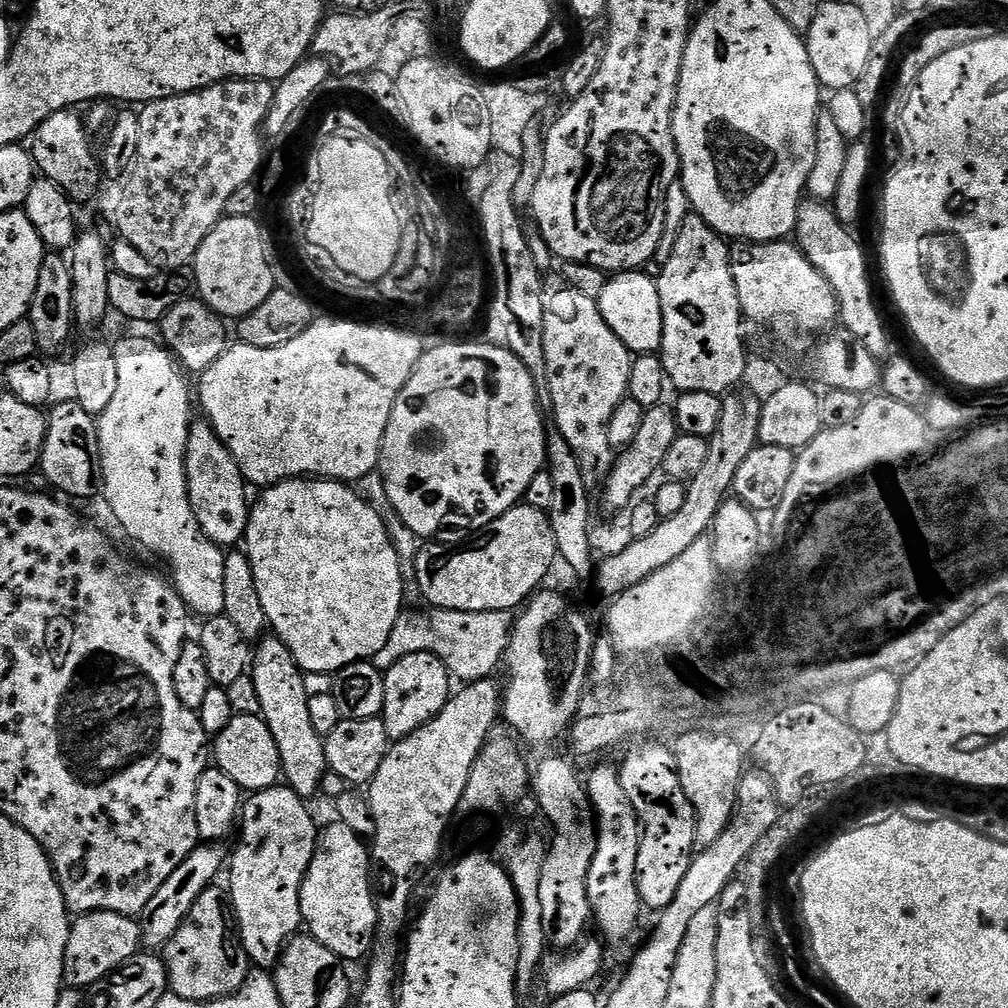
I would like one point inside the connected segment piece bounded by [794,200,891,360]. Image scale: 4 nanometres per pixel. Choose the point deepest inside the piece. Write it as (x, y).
(828, 245)

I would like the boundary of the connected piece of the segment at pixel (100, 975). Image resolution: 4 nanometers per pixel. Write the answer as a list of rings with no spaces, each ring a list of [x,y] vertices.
[[[85,912],[71,921],[64,955],[64,984],[88,990],[91,984],[107,981],[117,968],[141,951],[140,926],[133,917],[117,912]]]

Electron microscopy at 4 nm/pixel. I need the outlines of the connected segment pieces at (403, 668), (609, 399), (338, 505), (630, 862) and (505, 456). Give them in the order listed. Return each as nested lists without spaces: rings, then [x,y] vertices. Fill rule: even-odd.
[[[430,652],[406,654],[384,672],[384,681],[386,682],[386,702],[382,719],[388,739],[392,742],[414,734],[414,730],[433,720],[444,709],[450,695],[448,668],[434,653]]]
[[[562,278],[543,281],[542,314],[546,345],[546,391],[552,399],[552,416],[556,419],[555,431],[574,450],[578,466],[589,485],[605,483],[614,463],[614,450],[608,444],[608,427],[614,410],[628,396],[633,353],[606,326],[597,301],[574,290]]]
[[[297,478],[295,480],[280,480],[277,484],[267,485],[263,489],[264,492],[260,497],[253,499],[250,504],[250,511],[248,514],[248,525],[246,526],[246,530],[244,531],[244,539],[242,541],[243,551],[248,553],[248,557],[250,558],[250,566],[254,572],[254,586],[258,586],[258,598],[262,598],[262,610],[266,610],[266,618],[268,619],[268,623],[270,625],[271,631],[274,635],[277,636],[278,639],[285,644],[290,650],[290,654],[294,654],[294,658],[296,659],[296,665],[300,667],[301,672],[303,673],[329,673],[335,674],[340,671],[341,668],[345,668],[346,666],[350,666],[354,662],[358,662],[359,660],[367,660],[371,661],[372,656],[374,656],[378,650],[382,649],[382,646],[386,645],[386,640],[390,636],[391,630],[394,629],[394,624],[397,622],[402,609],[405,607],[404,603],[404,572],[400,567],[402,567],[402,561],[400,556],[396,552],[396,548],[392,545],[392,539],[390,538],[390,534],[388,533],[388,526],[385,520],[385,517],[382,515],[380,517],[380,512],[375,503],[369,502],[359,491],[355,492],[355,487],[349,486],[347,483],[338,481],[338,480],[326,480],[323,478]]]
[[[598,804],[595,808],[598,821],[598,837],[596,852],[591,860],[590,873],[587,874],[587,898],[591,902],[595,924],[604,932],[605,941],[611,945],[622,943],[636,928],[642,905],[637,893],[636,870],[638,850],[640,849],[640,834],[642,828],[632,828],[639,821],[636,813],[629,813],[626,808],[608,808],[608,804]]]
[[[497,344],[429,347],[390,410],[378,474],[384,483],[386,504],[417,538],[435,537],[439,528],[477,530],[494,522],[523,501],[534,474],[545,467],[550,432],[544,429],[536,397],[538,385],[528,367],[508,347]]]

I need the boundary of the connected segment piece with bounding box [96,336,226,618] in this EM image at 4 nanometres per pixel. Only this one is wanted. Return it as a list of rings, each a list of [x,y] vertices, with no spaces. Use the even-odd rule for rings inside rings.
[[[124,336],[120,341],[115,341],[114,362],[118,366],[118,387],[110,406],[106,406],[104,413],[96,420],[102,497],[108,503],[113,518],[120,523],[121,530],[168,563],[172,571],[171,583],[189,613],[196,615],[197,612],[200,618],[219,616],[224,611],[222,566],[226,552],[207,536],[202,526],[198,526],[184,477],[184,441],[188,439],[188,429],[194,423],[193,397],[192,400],[188,397],[188,386],[163,343],[155,344],[144,336]]]

